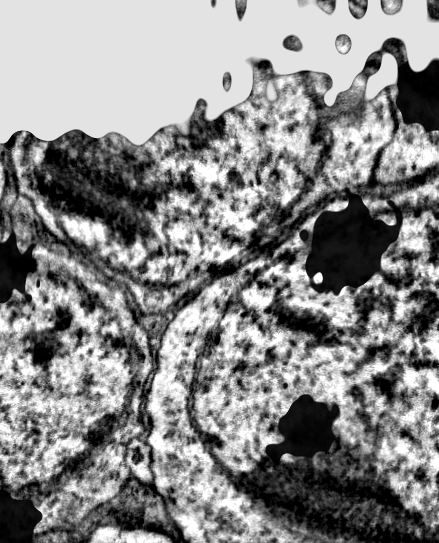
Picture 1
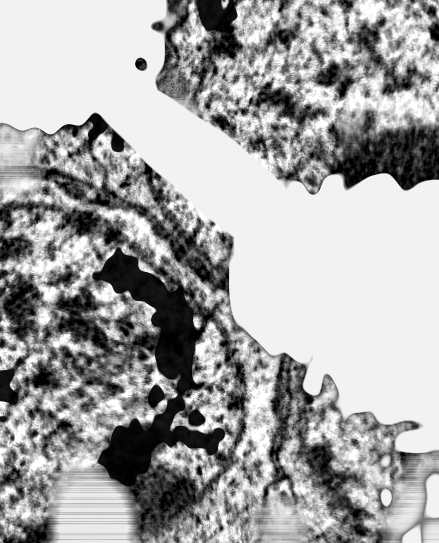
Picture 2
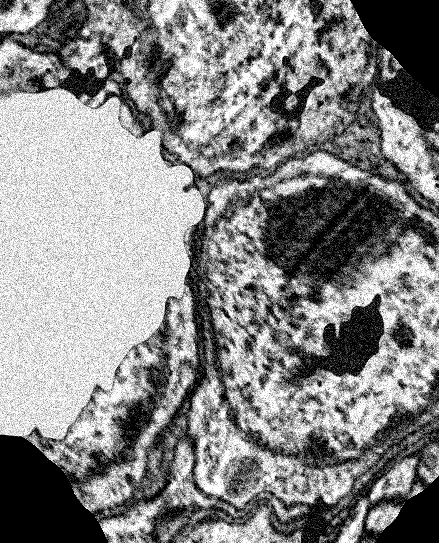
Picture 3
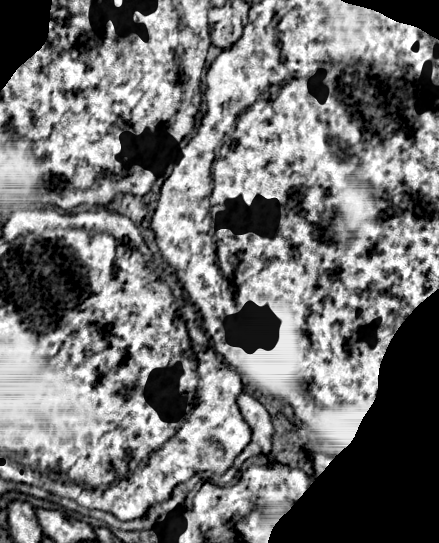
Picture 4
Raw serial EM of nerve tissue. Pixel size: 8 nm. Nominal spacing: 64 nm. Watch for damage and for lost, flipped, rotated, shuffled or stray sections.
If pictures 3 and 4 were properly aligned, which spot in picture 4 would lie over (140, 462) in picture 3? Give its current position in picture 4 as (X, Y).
(302, 413)

